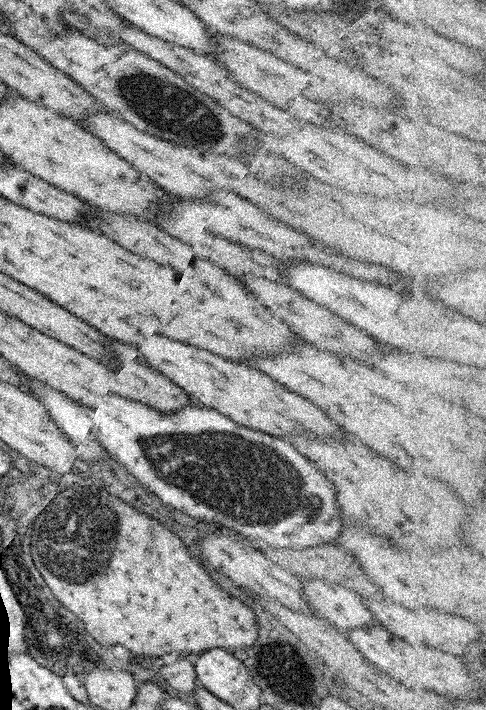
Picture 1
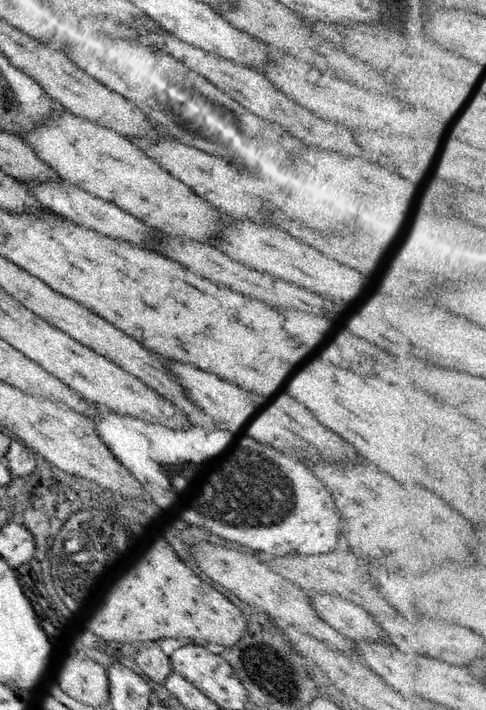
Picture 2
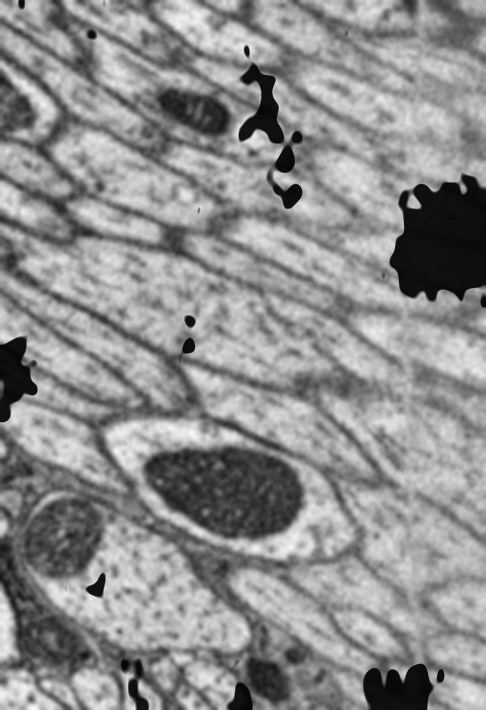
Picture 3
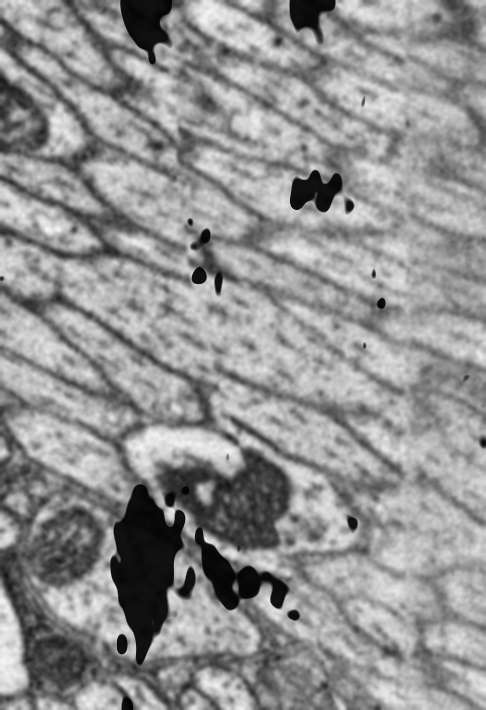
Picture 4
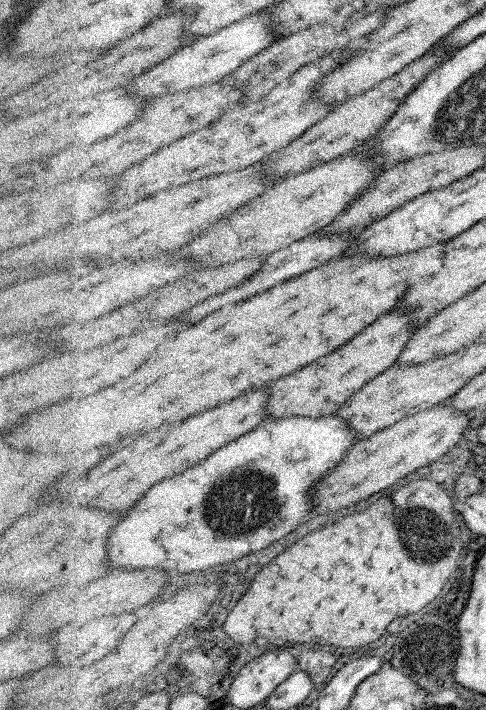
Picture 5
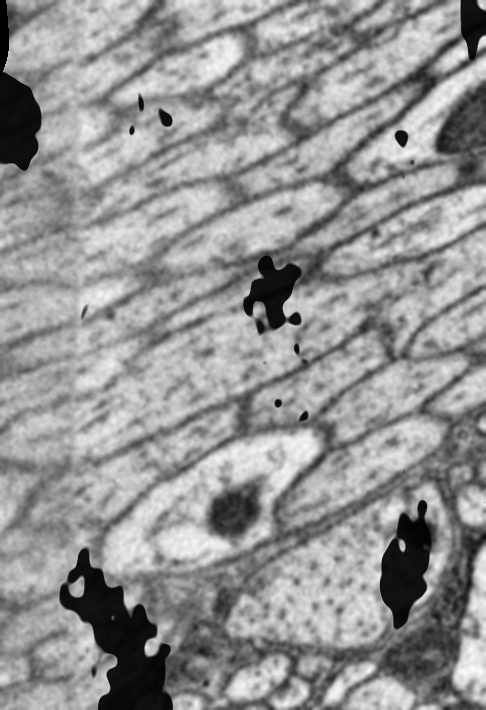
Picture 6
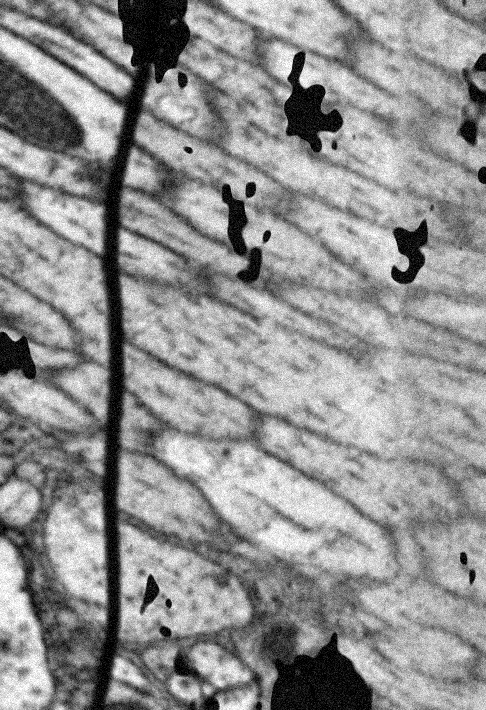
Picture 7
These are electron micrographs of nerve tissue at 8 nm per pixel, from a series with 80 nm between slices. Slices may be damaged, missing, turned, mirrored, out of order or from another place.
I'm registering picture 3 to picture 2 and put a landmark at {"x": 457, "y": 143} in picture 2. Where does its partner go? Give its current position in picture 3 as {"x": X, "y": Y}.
{"x": 481, "y": 160}

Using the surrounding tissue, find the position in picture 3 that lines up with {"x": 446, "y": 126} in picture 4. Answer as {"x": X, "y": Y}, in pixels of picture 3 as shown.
{"x": 456, "y": 141}

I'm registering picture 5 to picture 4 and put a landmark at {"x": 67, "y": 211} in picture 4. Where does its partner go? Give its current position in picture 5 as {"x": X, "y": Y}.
{"x": 421, "y": 200}

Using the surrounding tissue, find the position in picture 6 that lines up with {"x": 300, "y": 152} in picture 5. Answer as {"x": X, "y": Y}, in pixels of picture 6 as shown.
{"x": 302, "y": 160}

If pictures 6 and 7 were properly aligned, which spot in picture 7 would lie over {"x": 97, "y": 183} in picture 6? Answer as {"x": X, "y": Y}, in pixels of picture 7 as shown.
{"x": 381, "y": 182}

